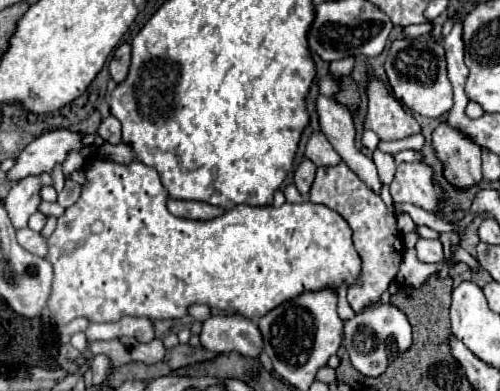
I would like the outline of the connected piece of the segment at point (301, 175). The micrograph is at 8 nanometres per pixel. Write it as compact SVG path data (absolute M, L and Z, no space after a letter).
M305 159L295 171L295 185L297 185L297 189L305 201L309 199L309 191L311 191L311 183L315 179L315 171L317 171L317 167L309 159Z

